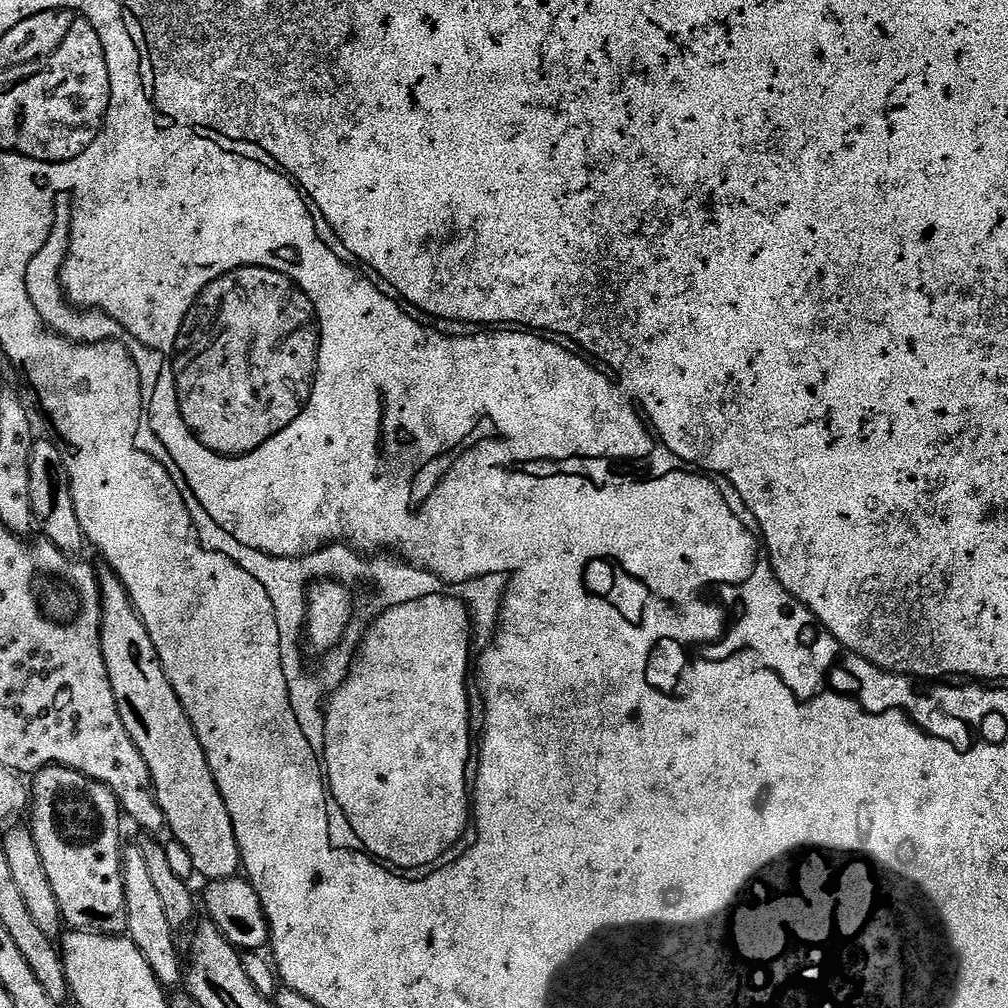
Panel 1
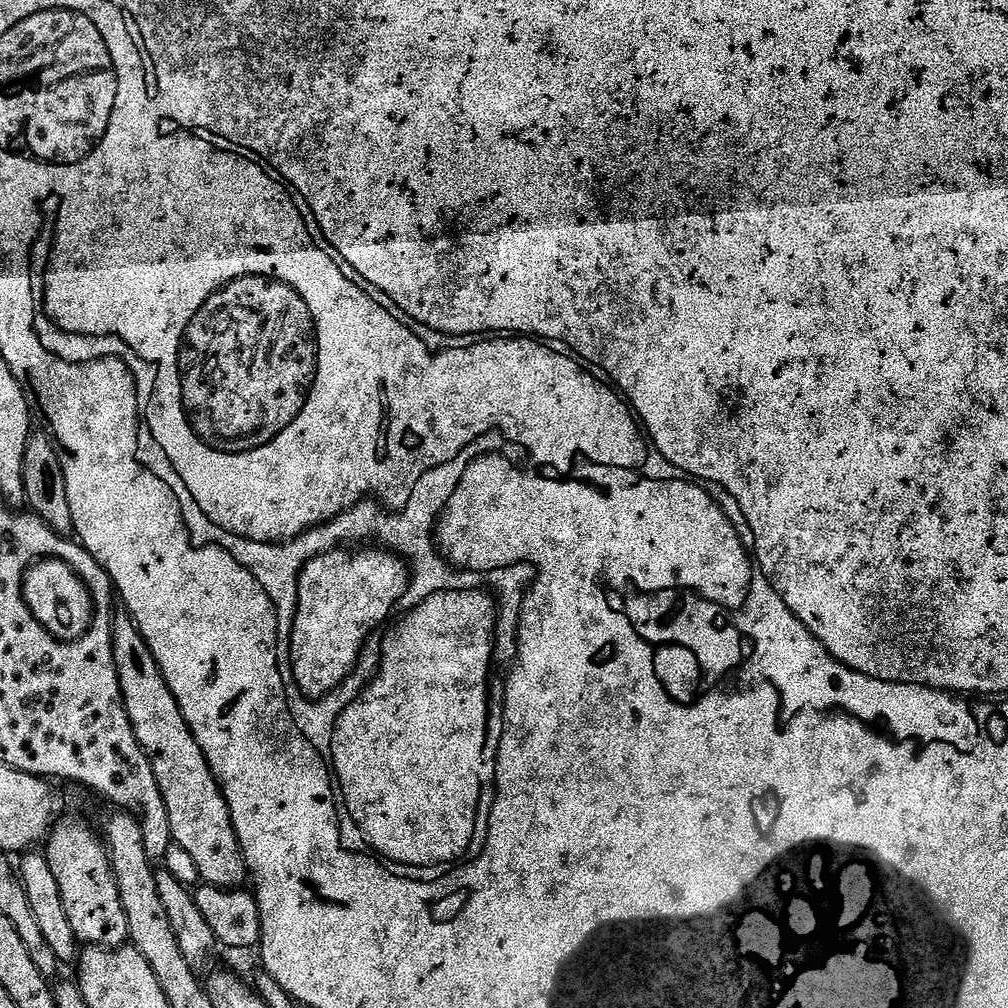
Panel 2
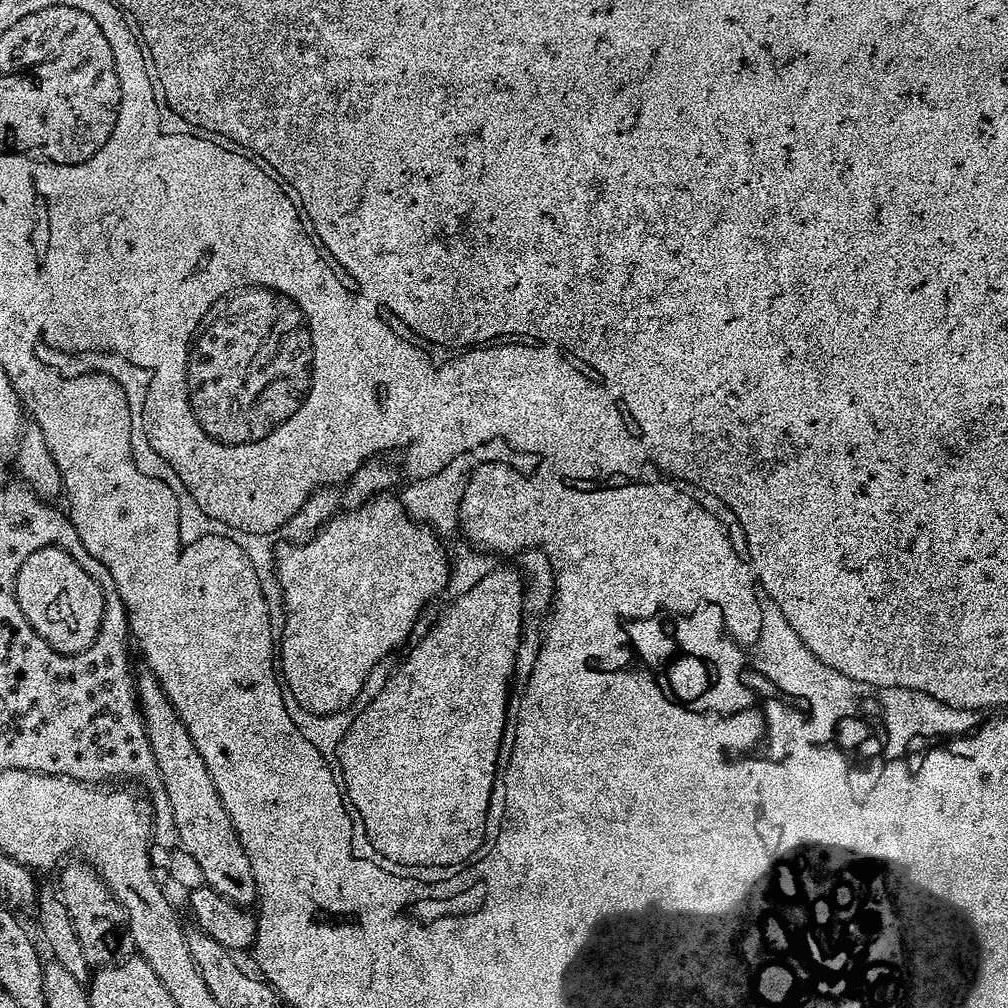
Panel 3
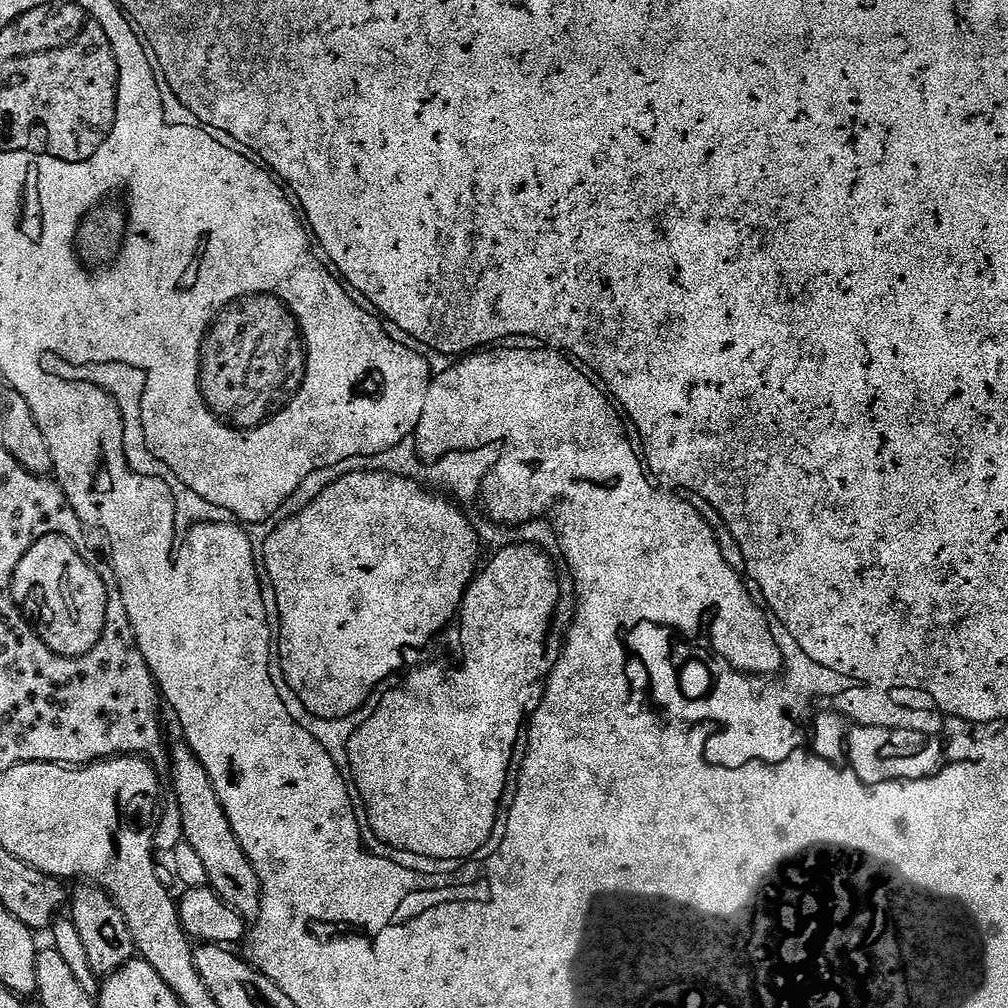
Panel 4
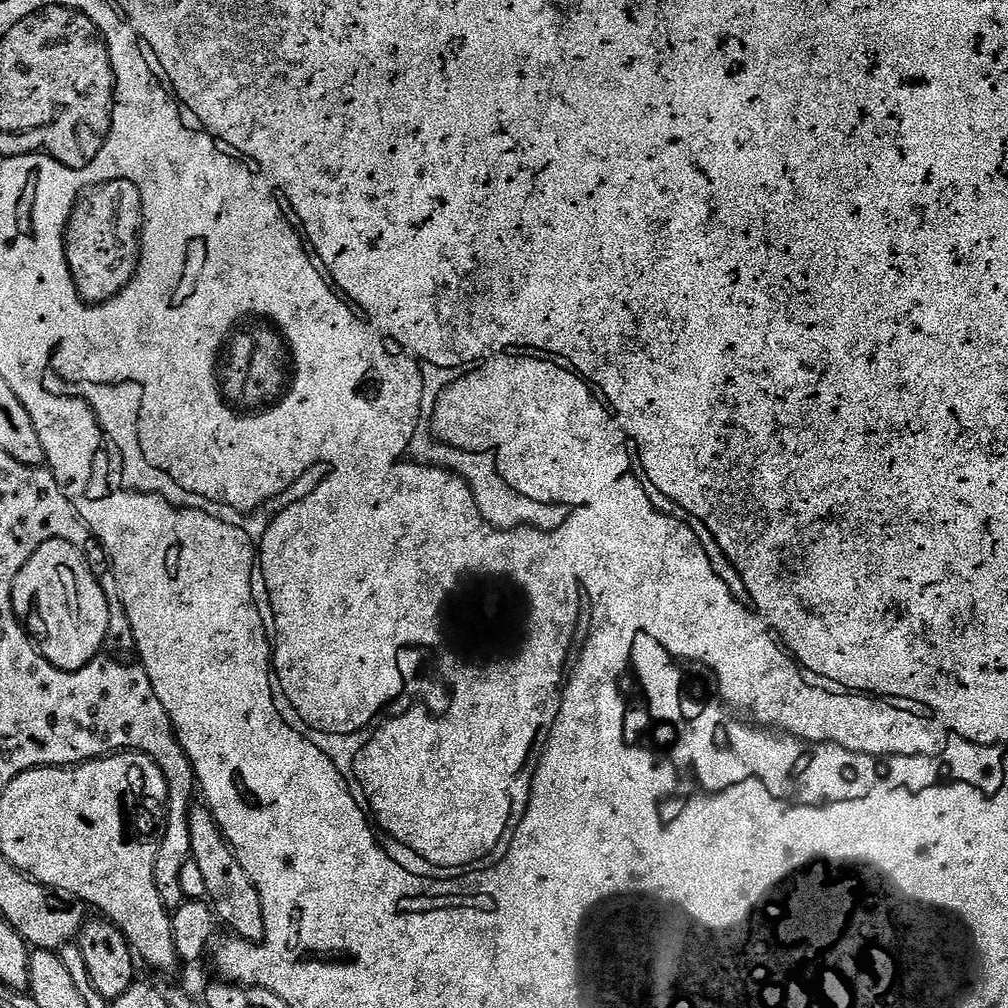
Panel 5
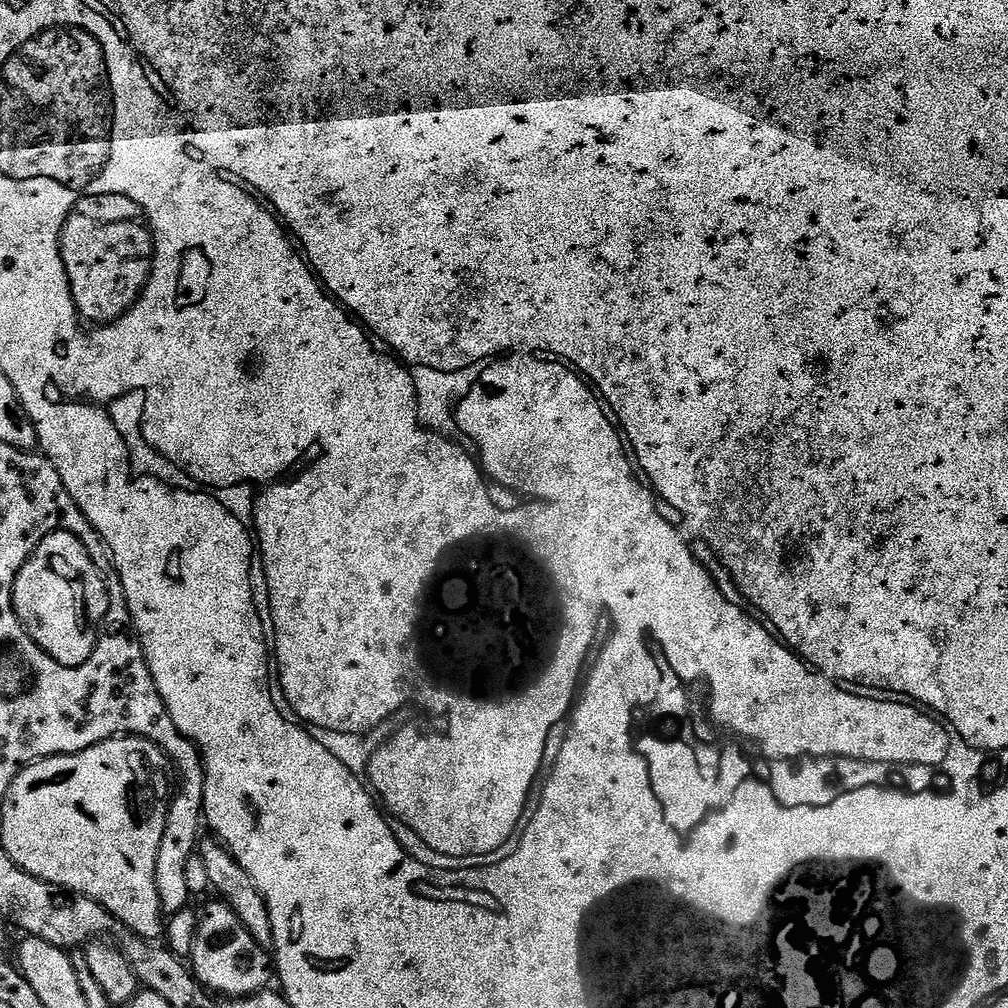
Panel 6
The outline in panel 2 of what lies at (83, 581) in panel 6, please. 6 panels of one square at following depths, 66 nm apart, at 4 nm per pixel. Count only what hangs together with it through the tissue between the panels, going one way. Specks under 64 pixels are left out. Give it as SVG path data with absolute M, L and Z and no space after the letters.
M42 558L26 571L24 600L36 620L58 640L76 640L92 622L92 596L80 576L61 560Z

